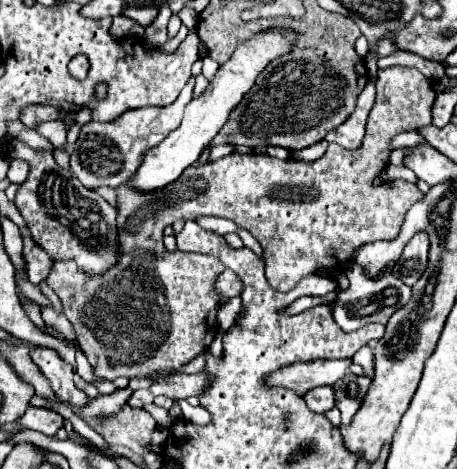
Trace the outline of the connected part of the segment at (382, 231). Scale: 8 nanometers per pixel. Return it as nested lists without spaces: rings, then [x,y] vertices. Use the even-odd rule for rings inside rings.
[[[390,66],[378,70],[376,104],[368,116],[362,146],[356,148],[356,152],[330,144],[326,154],[314,162],[232,152],[206,166],[186,168],[176,184],[168,184],[168,188],[160,188],[160,192],[140,192],[128,184],[120,184],[116,188],[120,260],[100,276],[84,276],[74,260],[54,262],[54,268],[48,274],[48,286],[62,300],[64,314],[72,322],[94,374],[104,380],[108,380],[108,376],[146,378],[158,370],[178,374],[188,362],[208,350],[215,337],[216,328],[208,321],[216,321],[216,306],[224,298],[214,292],[212,284],[224,268],[218,268],[218,260],[206,254],[168,252],[162,242],[162,226],[173,225],[176,220],[196,220],[201,216],[220,216],[240,224],[242,230],[248,230],[264,246],[268,284],[280,292],[290,292],[304,276],[322,268],[344,270],[352,252],[366,242],[394,240],[402,230],[408,208],[412,208],[414,202],[420,202],[424,194],[416,184],[406,180],[383,182],[378,188],[372,188],[372,180],[378,178],[390,162],[392,136],[406,130],[420,130],[422,118],[430,118],[434,98],[436,92],[432,90],[430,80],[418,68]],[[296,190],[300,192],[298,202],[294,196]]]

